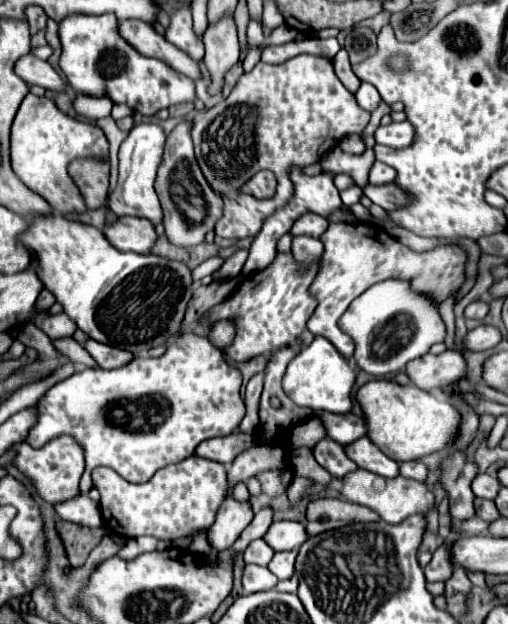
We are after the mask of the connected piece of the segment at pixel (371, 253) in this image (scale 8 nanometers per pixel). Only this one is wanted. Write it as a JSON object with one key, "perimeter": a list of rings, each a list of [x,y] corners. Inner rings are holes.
{"perimeter":[[[372,222],[330,224],[320,240],[324,244],[324,254],[320,270],[312,282],[312,294],[318,298],[318,308],[308,320],[308,330],[314,336],[328,338],[346,358],[352,358],[354,354],[354,340],[338,326],[338,320],[352,300],[366,292],[372,284],[386,278],[400,278],[410,282],[412,290],[428,296],[436,306],[440,306],[448,298],[458,300],[466,282],[468,254],[460,246],[436,246],[428,252],[414,252],[392,238],[382,226]]]}

